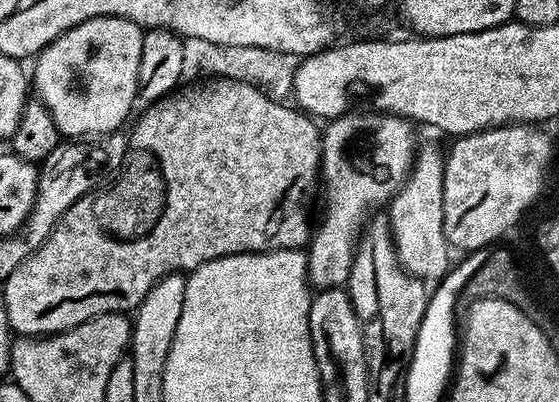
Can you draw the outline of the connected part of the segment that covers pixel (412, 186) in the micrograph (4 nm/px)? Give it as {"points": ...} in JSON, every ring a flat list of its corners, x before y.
{"points":[[435,145,418,146,415,161,402,187,389,202,391,238,403,268,412,277,427,283,442,279,452,268,452,250,445,235,445,211,443,210,443,163,445,157]]}

